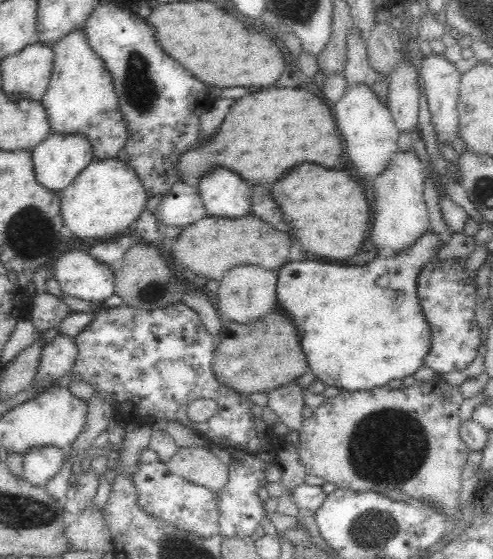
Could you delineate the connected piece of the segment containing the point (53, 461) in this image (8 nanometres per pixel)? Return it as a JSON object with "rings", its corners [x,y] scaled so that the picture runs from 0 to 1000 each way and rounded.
{"rings":[[[116,798],[63,800],[47,816],[47,855],[63,868],[103,869],[128,834],[132,807]]]}

